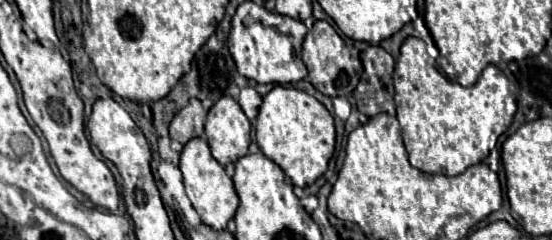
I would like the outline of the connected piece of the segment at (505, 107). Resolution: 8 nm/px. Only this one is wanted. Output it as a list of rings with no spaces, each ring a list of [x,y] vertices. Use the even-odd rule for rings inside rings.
[[[407,37],[401,45],[401,55],[395,63],[393,73],[393,100],[399,111],[399,123],[405,137],[405,149],[409,153],[409,163],[423,173],[459,175],[467,167],[481,163],[489,151],[495,147],[499,135],[511,125],[517,111],[516,96],[510,89],[511,82],[503,71],[495,65],[487,65],[479,81],[473,87],[463,87],[449,81],[436,66],[440,53],[433,41],[423,41],[417,37]]]

